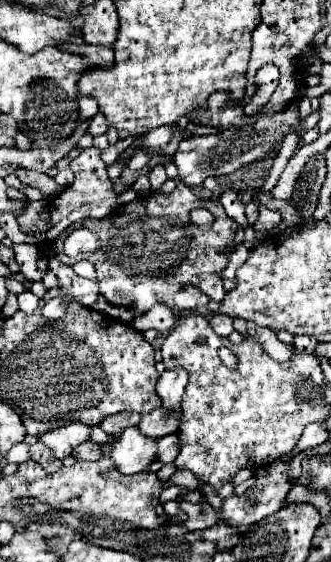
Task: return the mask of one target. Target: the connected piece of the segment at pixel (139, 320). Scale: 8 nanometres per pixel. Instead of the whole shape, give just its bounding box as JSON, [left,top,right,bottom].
[131,304,197,332]

